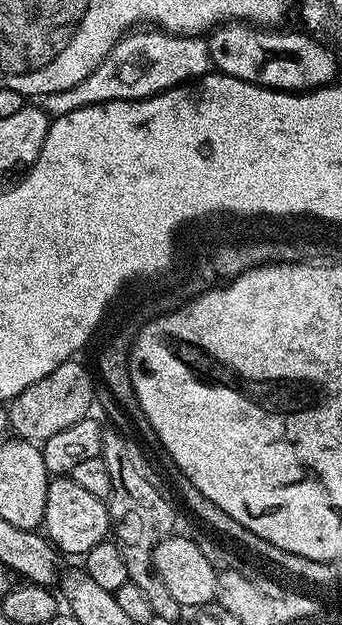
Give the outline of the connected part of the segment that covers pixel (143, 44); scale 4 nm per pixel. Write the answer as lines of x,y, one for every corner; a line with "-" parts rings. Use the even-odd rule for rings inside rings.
140,29
125,34
114,49
86,77
78,81
74,89
62,89
58,93
43,96
42,106
49,116
74,113
74,109
89,107
95,103
119,99
148,99
160,95
172,87
179,87
209,74
212,58
208,52
207,38
194,35
169,35
159,29

